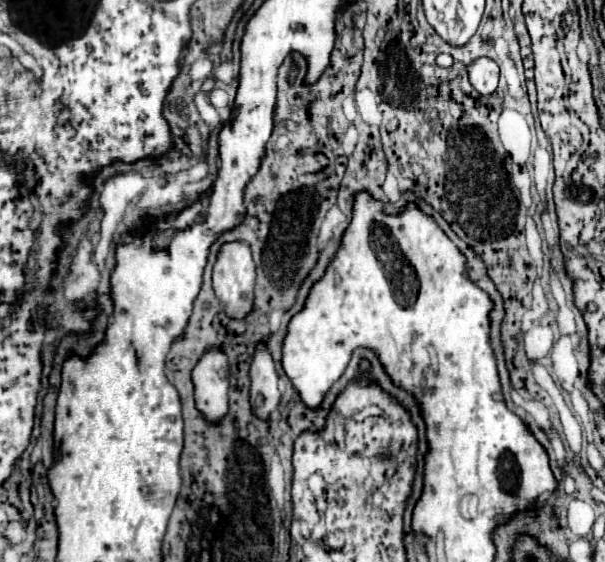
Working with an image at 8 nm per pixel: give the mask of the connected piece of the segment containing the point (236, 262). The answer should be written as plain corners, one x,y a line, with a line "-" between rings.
245,241
221,245
213,265
213,289
231,317
245,317
253,305
255,263

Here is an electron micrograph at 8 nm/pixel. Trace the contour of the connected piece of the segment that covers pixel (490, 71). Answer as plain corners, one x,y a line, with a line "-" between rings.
481,57
475,59
469,67
469,81
471,85
481,93
481,95
491,95
497,89
497,81
499,81
499,67
493,59

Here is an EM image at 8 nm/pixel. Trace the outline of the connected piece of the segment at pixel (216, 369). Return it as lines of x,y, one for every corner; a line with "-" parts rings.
209,349
193,369
197,409
209,421
219,421
227,413
229,363
223,349

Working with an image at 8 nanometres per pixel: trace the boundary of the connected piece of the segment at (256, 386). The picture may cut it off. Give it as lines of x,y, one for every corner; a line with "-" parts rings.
257,343
251,363
251,407
253,411
267,419
271,411
279,405
279,375
275,371
275,361
265,343

